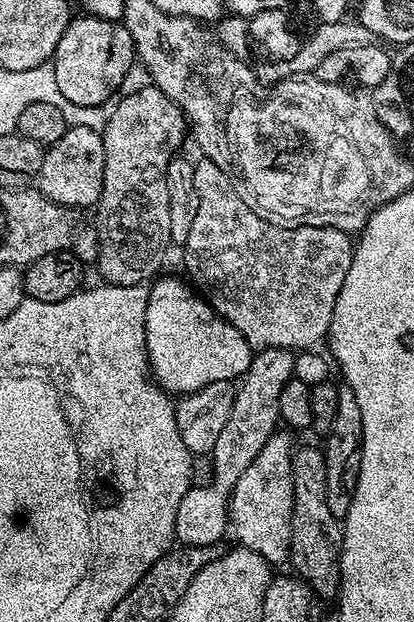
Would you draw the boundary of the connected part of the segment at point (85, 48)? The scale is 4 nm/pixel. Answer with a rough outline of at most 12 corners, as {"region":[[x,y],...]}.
{"region":[[70,20],[53,52],[71,103],[104,106],[135,65],[120,20]]}

